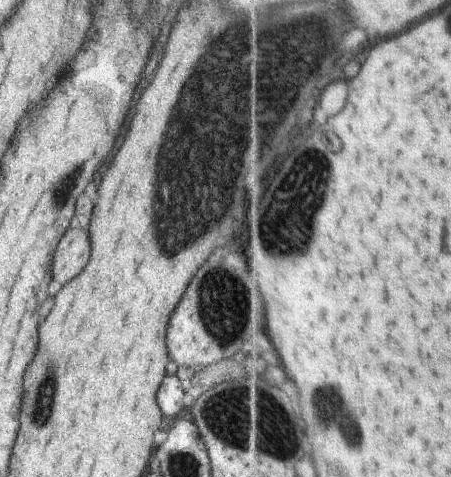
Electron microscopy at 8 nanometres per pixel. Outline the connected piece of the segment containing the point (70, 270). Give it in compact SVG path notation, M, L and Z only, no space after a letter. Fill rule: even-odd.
M69 228L53 254L53 264L51 264L51 276L55 282L65 284L67 280L75 278L81 268L85 266L89 256L89 238L87 232L81 228Z

